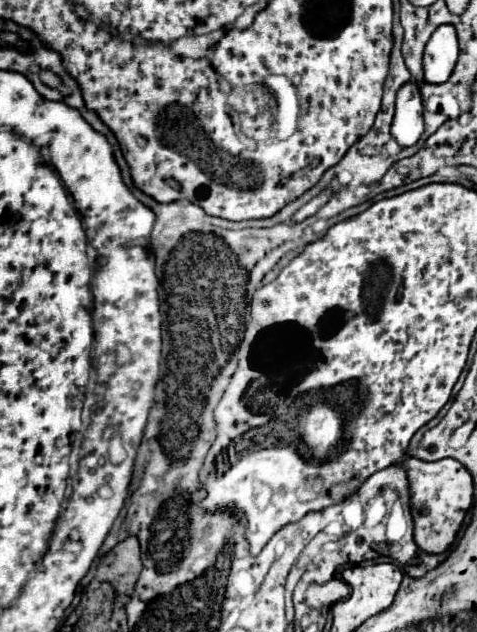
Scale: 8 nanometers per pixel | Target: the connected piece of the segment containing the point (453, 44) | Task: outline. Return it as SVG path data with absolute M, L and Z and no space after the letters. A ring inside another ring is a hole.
M444 24L434 30L432 38L424 50L424 82L442 84L452 74L452 68L458 60L458 40L456 30L450 24Z

